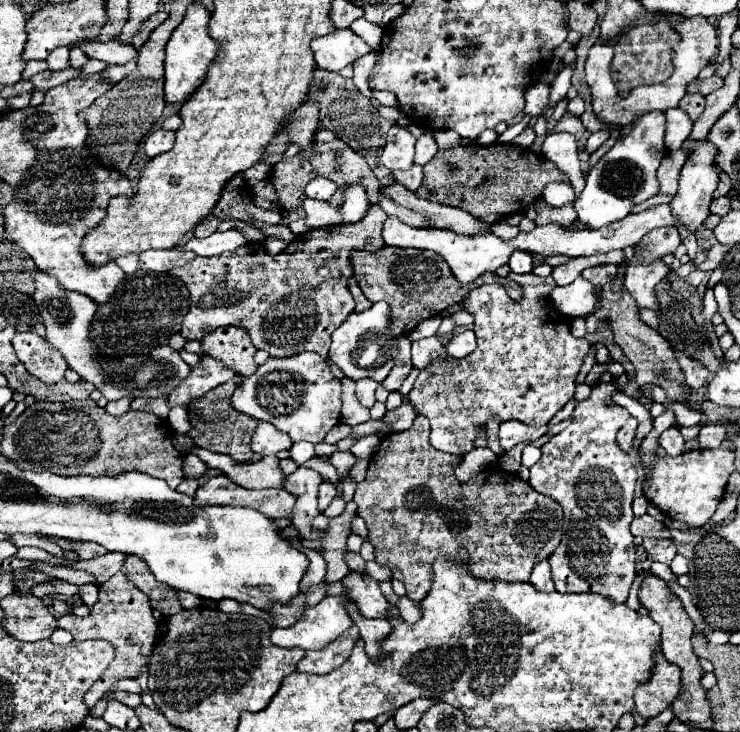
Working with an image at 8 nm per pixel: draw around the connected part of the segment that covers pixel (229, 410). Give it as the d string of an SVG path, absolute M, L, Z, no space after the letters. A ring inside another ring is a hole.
M235 375L231 381L227 381L225 385L215 387L213 391L205 393L203 397L197 397L191 401L191 405L187 407L189 413L189 437L193 439L193 443L197 447L215 451L215 453L225 453L229 457L233 457L237 463L249 463L253 459L253 451L251 451L251 435L257 429L259 421L255 421L253 417L247 417L245 413L239 413L233 405L231 405L231 397L233 391L243 383L241 375Z

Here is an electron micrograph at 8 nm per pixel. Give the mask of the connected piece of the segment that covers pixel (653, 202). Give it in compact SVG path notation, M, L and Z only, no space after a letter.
M656 195L655 197L652 197L651 199L648 199L647 201L644 201L643 203L637 204L633 207L631 210L632 213L639 213L643 210L646 210L652 206L656 206L663 203L670 203L672 201L674 196L669 195Z

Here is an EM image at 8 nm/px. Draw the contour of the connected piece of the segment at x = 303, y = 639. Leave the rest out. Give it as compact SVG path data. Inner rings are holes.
M325 597L315 607L307 609L305 619L293 627L271 631L271 643L279 647L301 647L301 649L323 649L335 641L343 631L353 625L341 597Z

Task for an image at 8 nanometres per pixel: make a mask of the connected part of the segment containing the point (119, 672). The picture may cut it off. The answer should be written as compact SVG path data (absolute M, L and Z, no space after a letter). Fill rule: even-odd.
M123 571L115 573L109 583L99 587L99 601L91 607L89 617L75 617L75 615L63 615L59 617L59 627L69 631L75 641L85 641L85 639L105 639L115 647L115 659L111 667L103 673L99 681L85 693L85 703L89 709L105 695L109 693L117 681L128 678L139 677L141 669L147 665L153 645L155 645L155 635L157 635L157 621L153 617L153 609L149 603L149 597L139 591Z

